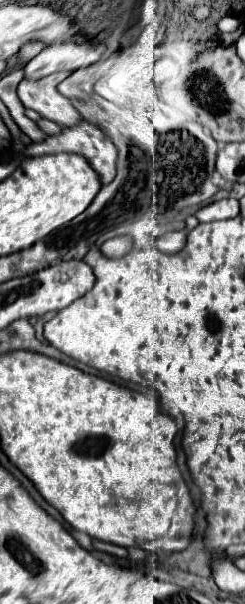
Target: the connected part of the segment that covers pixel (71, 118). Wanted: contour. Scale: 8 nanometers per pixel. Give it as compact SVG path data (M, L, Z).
M57 72L41 80L23 80L17 88L21 104L39 112L41 118L59 122L63 126L75 126L81 116L77 114L73 102L57 92L57 84L67 76L69 72Z

